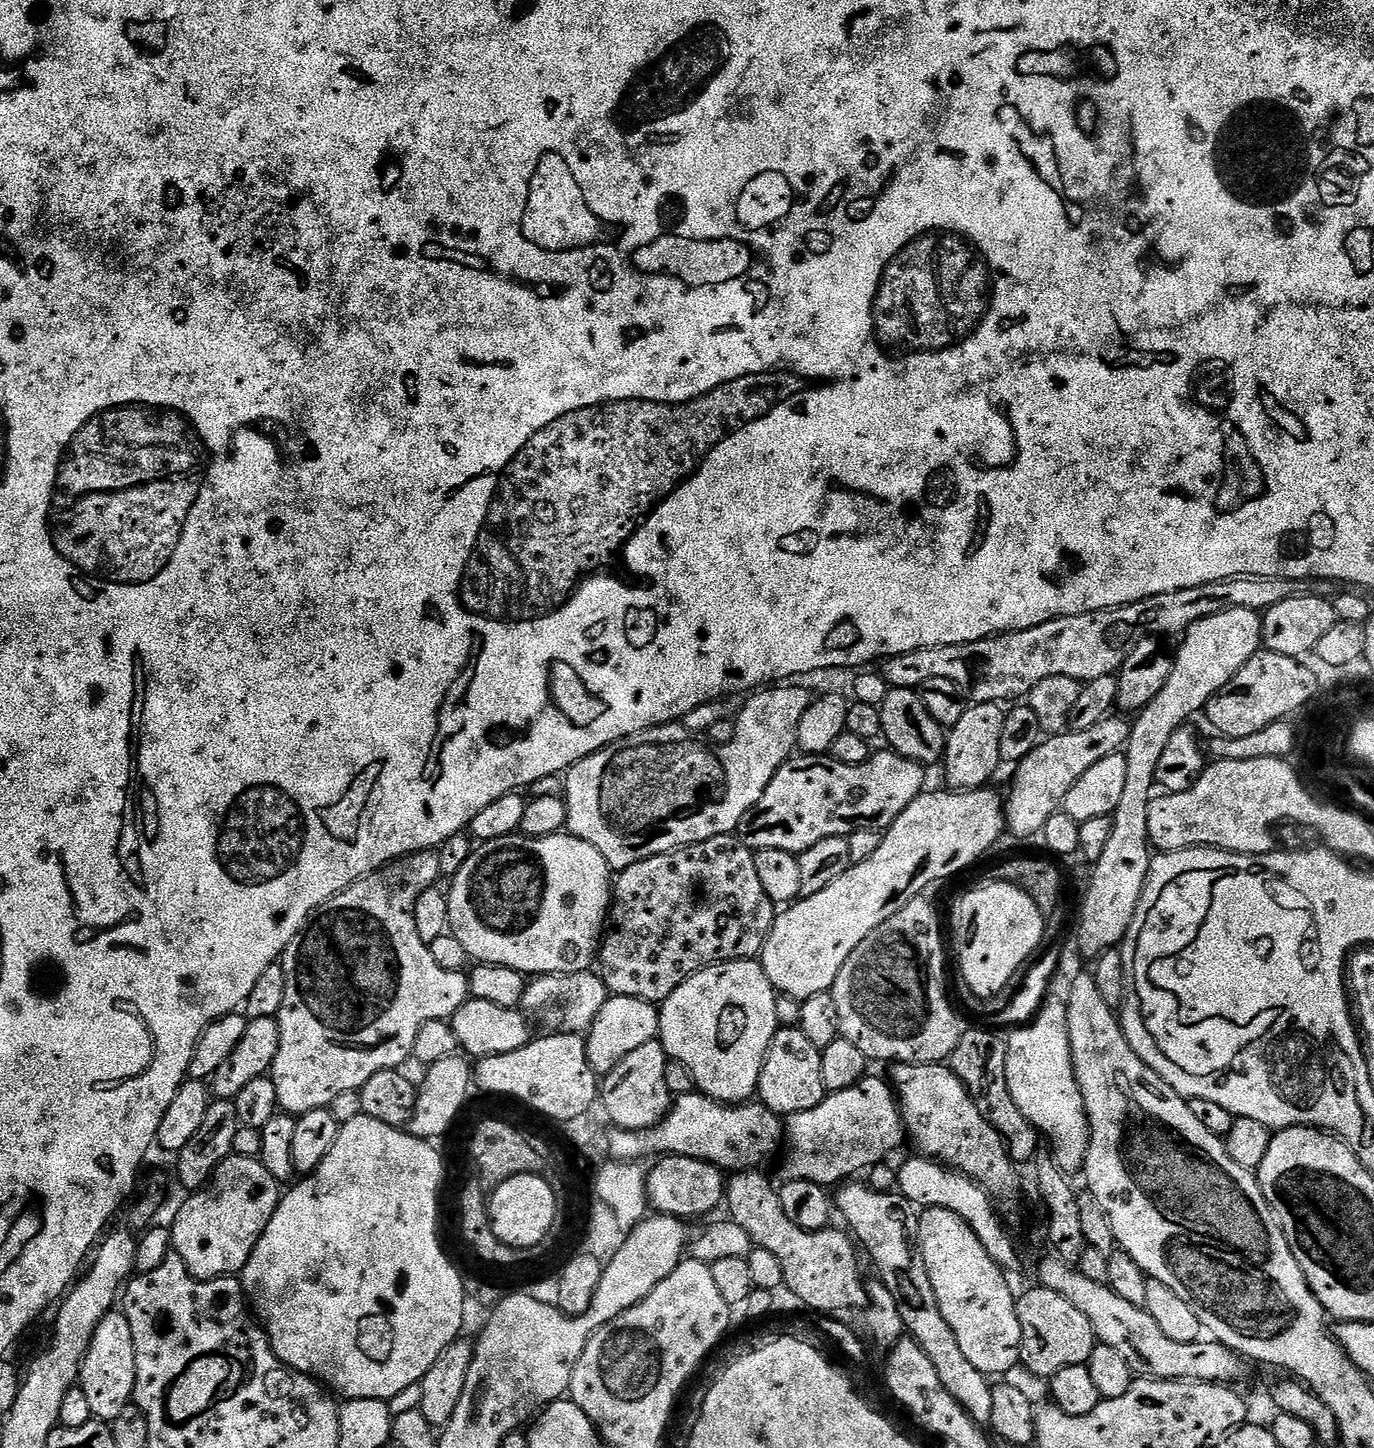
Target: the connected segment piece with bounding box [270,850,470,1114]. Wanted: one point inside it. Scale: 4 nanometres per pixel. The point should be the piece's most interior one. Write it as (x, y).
(360, 983)

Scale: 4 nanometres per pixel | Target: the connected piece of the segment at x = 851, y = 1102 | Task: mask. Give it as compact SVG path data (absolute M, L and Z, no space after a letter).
M873 1074L865 1075L864 1079L860 1080L854 1086L850 1086L846 1090L838 1090L837 1092L828 1092L822 1102L818 1102L818 1106L814 1106L814 1110L806 1110L799 1112L793 1116L787 1117L786 1120L786 1148L788 1144L788 1153L784 1156L784 1176L790 1180L809 1180L815 1184L823 1184L825 1186L833 1186L832 1184L839 1185L841 1182L851 1181L861 1172L867 1173L869 1170L876 1167L877 1164L883 1164L889 1158L888 1155L899 1146L900 1143L905 1143L906 1129L904 1126L904 1118L900 1111L900 1101L896 1099L896 1093L887 1079L879 1080L878 1077L872 1076Z

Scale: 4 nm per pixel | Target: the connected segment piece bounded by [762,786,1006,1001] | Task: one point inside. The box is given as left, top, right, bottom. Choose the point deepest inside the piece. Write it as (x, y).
(940, 834)

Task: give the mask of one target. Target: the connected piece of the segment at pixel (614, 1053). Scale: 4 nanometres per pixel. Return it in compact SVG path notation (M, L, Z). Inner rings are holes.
M609 995L607 1002L598 1010L594 1022L588 1027L584 1045L586 1058L596 1071L597 1077L603 1078L626 1058L626 1054L638 1050L638 1046L657 1039L660 1035L660 1010L657 1005L646 1002L642 998L626 998Z

